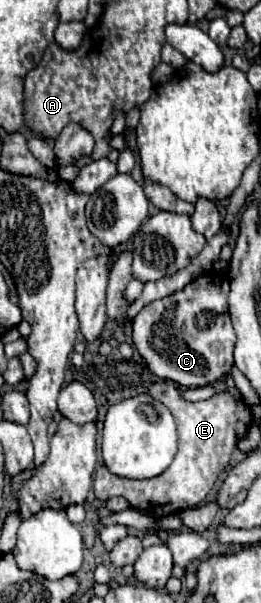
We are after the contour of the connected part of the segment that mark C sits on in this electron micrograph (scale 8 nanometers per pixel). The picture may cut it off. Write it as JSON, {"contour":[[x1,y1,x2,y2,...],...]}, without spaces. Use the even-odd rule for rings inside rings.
{"contour":[[210,271,192,283,188,283,182,291,176,291,164,299,148,303,134,319,134,347,146,361,146,367,152,375,160,379,174,381,182,387,204,387,222,377,226,377,234,365,232,349,234,349,234,329,228,315,228,277,224,271]]}

